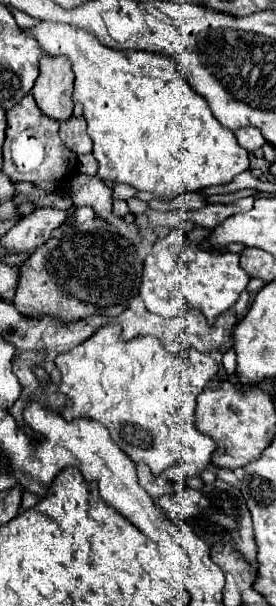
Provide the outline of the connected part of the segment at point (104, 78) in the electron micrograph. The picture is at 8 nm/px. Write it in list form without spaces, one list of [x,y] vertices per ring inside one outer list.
[[[40,20],[34,28],[22,30],[22,34],[34,38],[48,56],[66,56],[72,62],[72,70],[76,74],[72,100],[84,106],[88,134],[94,140],[100,180],[130,184],[138,190],[148,190],[154,196],[170,200],[184,192],[226,184],[250,168],[250,156],[238,146],[234,132],[214,120],[206,100],[186,84],[170,56],[144,50],[112,50],[100,44],[88,30],[44,20]]]

